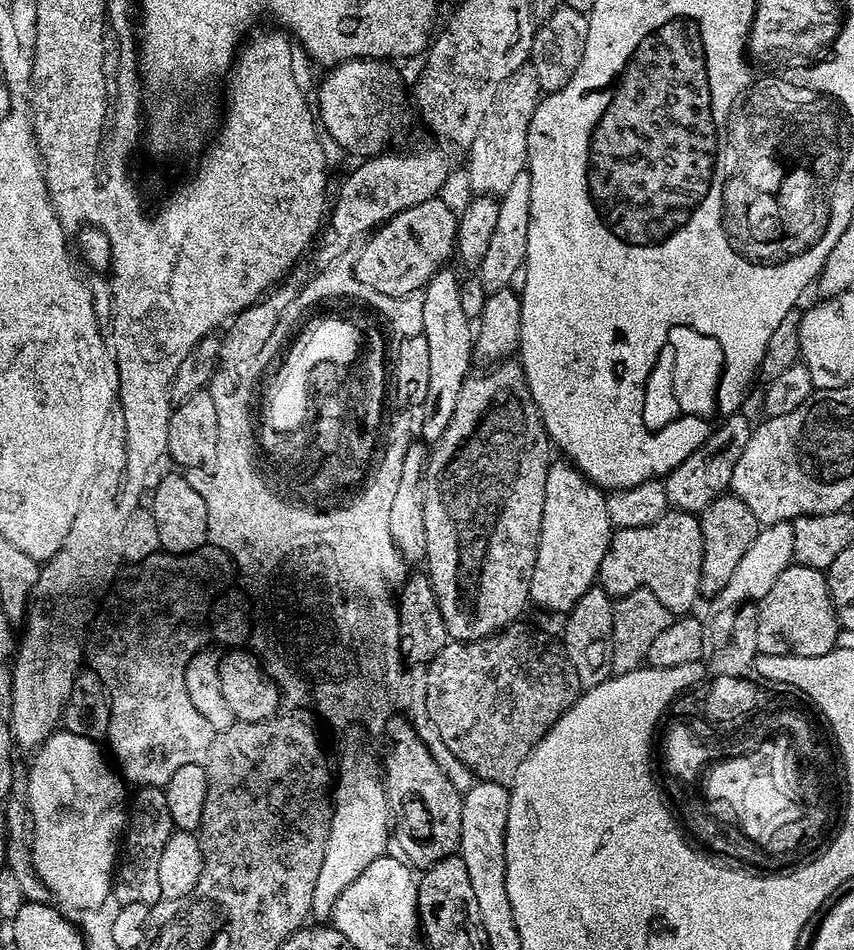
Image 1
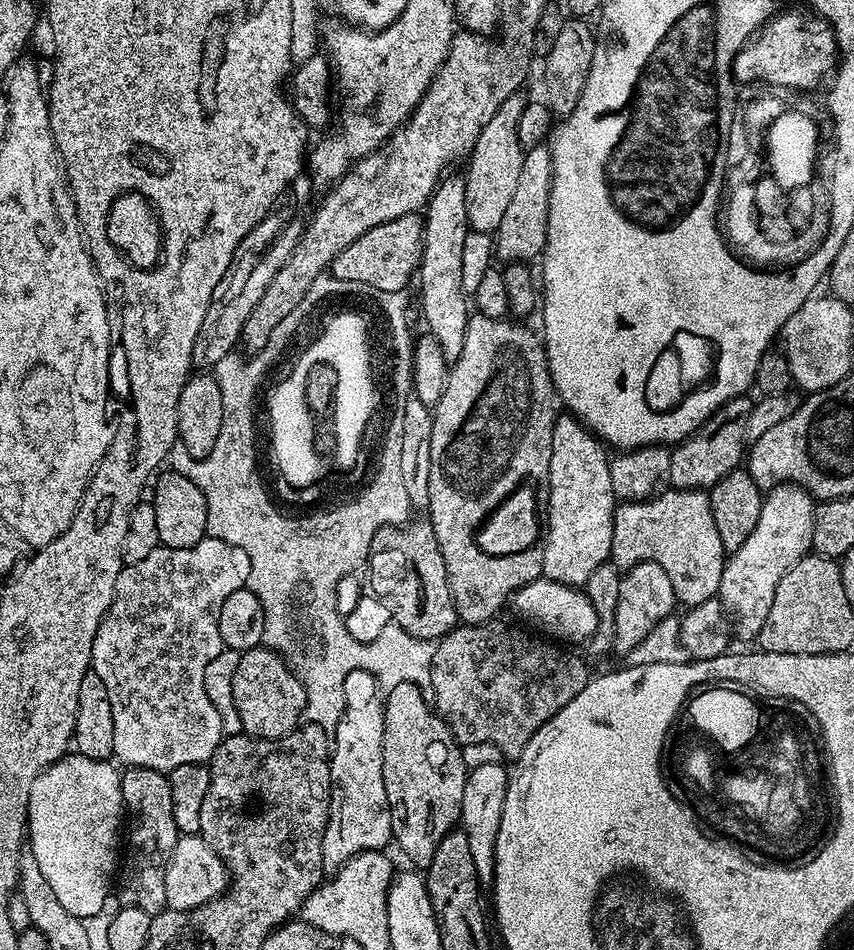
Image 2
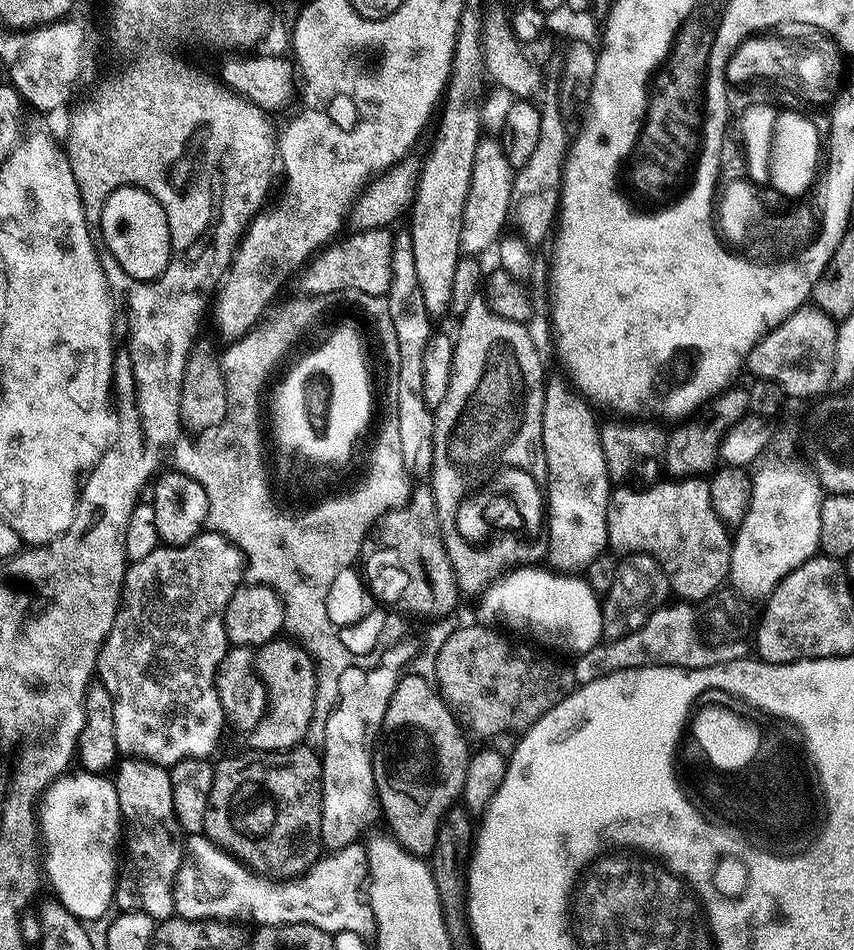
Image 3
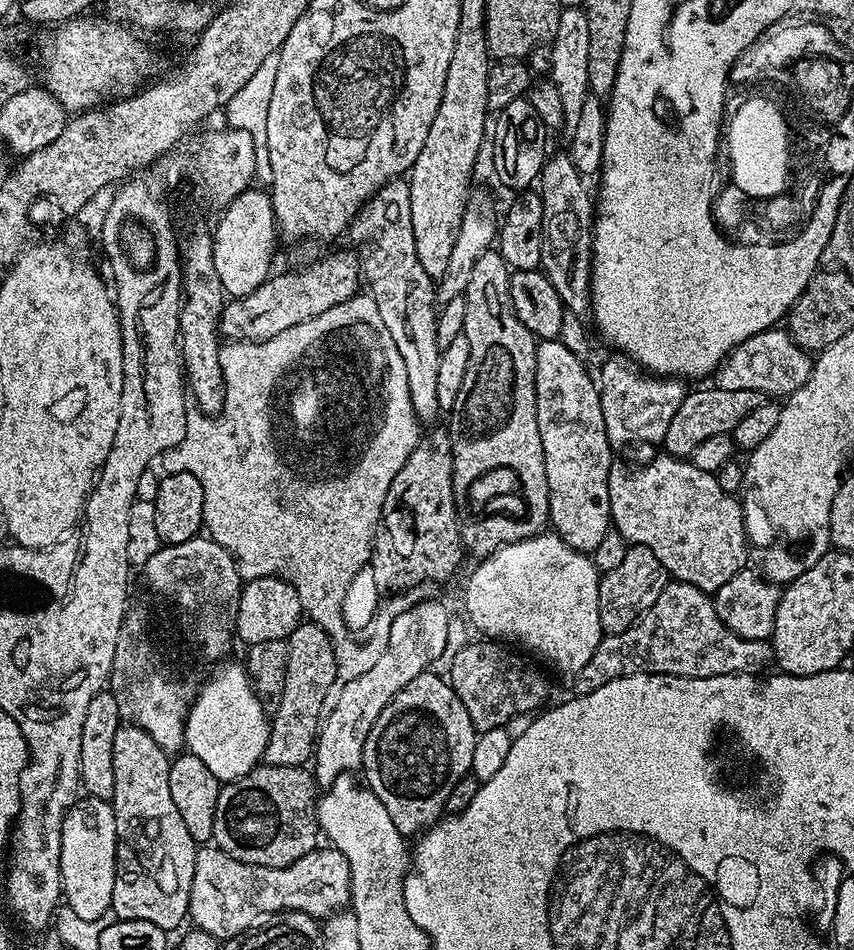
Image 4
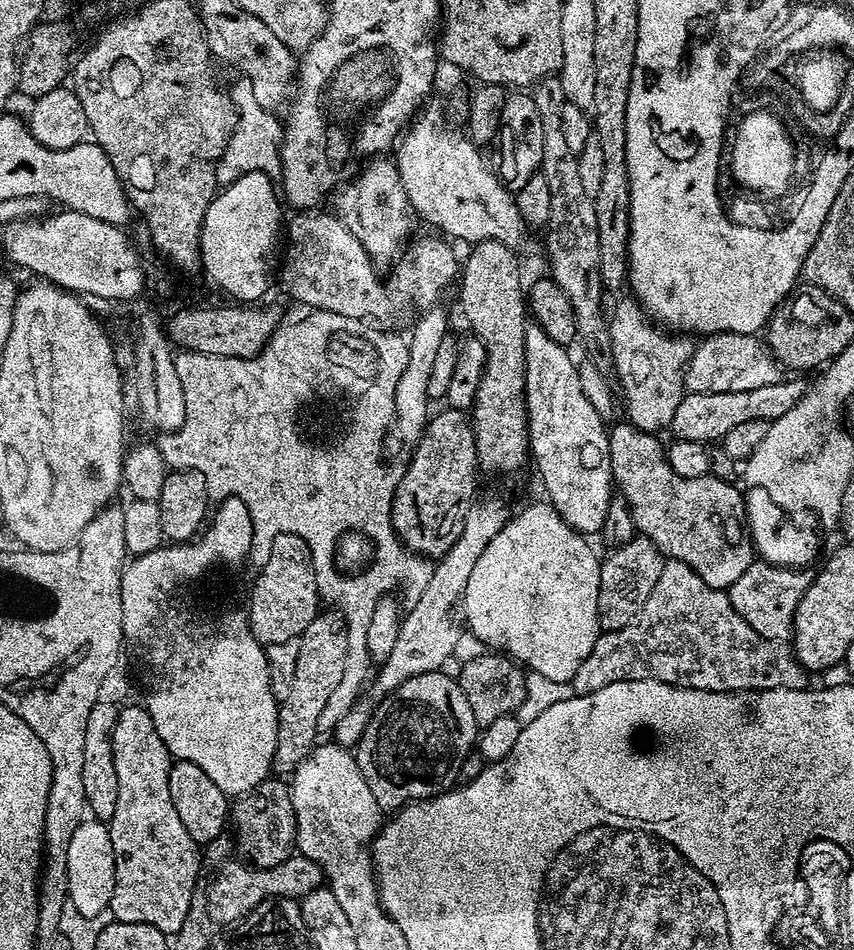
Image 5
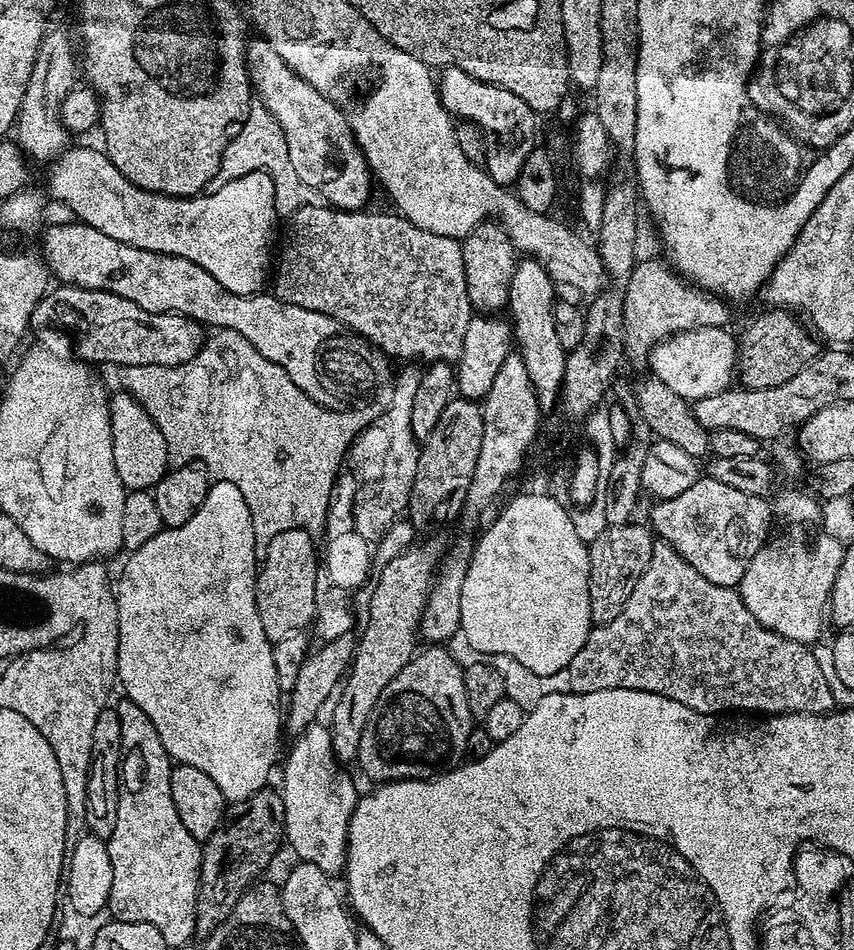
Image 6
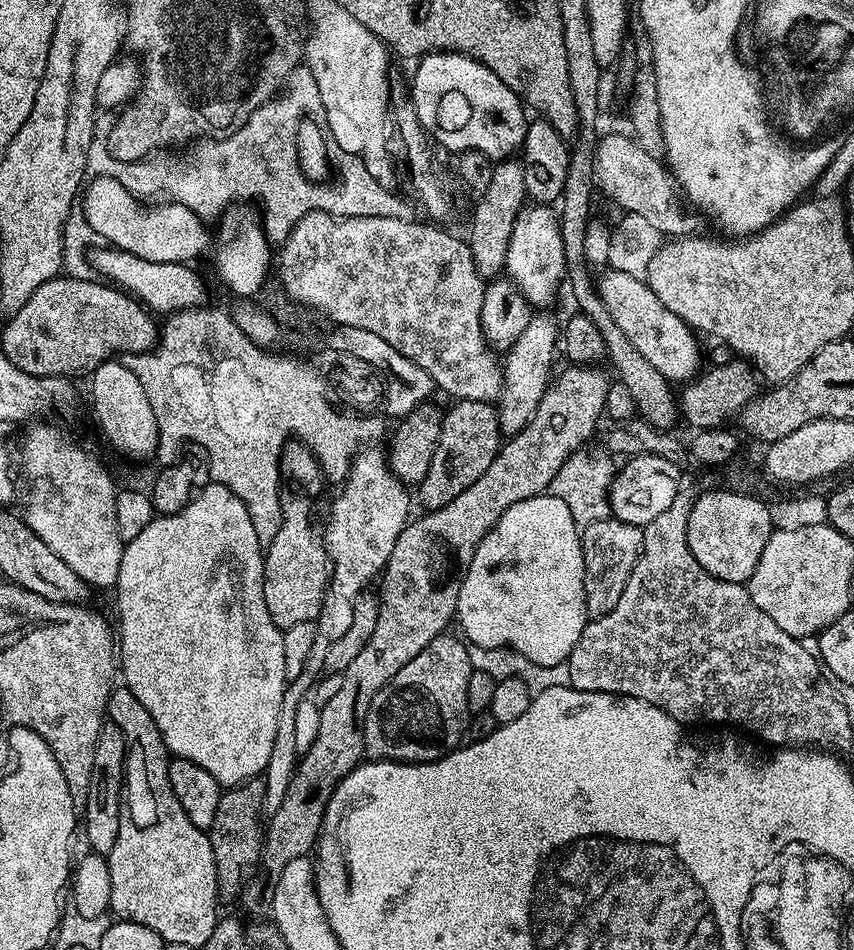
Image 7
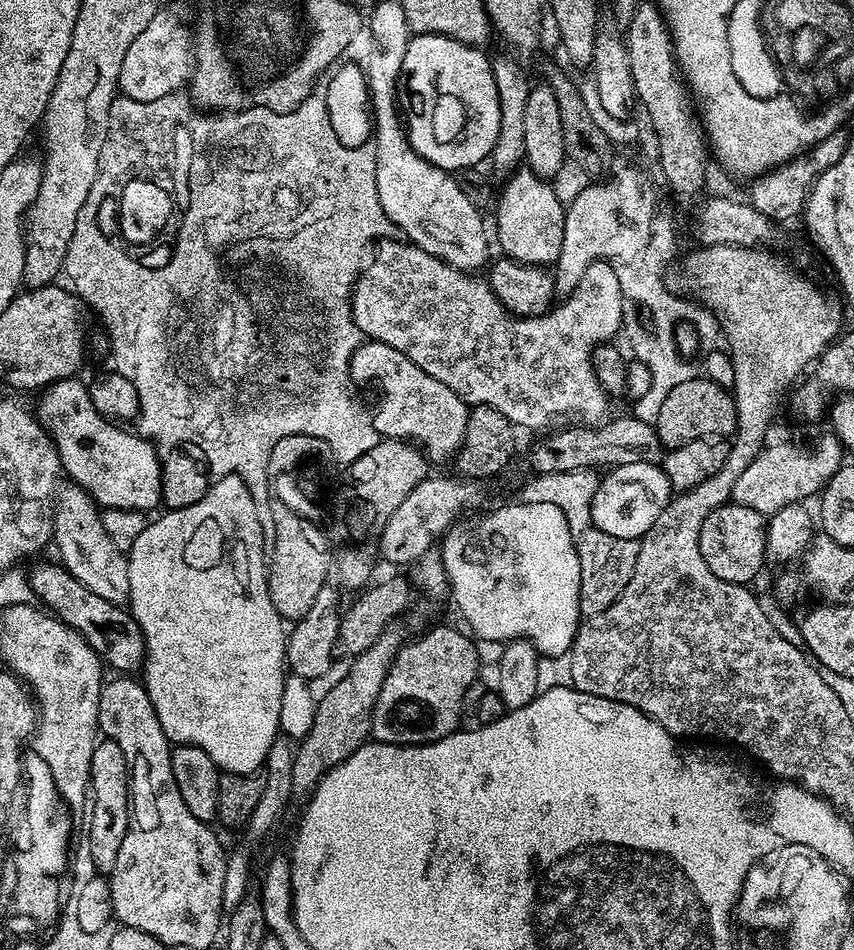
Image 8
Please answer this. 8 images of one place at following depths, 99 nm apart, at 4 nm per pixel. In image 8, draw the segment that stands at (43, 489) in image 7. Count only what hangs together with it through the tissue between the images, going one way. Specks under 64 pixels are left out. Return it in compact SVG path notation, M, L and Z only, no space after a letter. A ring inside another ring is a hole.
M75 486L61 487L58 499L54 505L52 531L54 533L54 548L60 551L59 563L82 582L94 594L106 598L106 602L127 605L130 594L130 574L128 573L128 558L125 552L118 550L114 542L110 542L110 534L102 526L101 509L95 500Z

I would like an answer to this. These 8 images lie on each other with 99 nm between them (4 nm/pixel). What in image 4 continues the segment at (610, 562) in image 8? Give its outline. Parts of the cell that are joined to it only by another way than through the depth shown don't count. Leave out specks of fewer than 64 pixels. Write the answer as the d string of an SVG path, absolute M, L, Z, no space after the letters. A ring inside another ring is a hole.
M633 544L626 550L625 557L614 569L603 573L598 586L598 618L600 630L604 636L617 636L639 620L640 615L654 602L658 602L658 594L670 582L670 577L662 562L654 558L654 550L641 544Z

